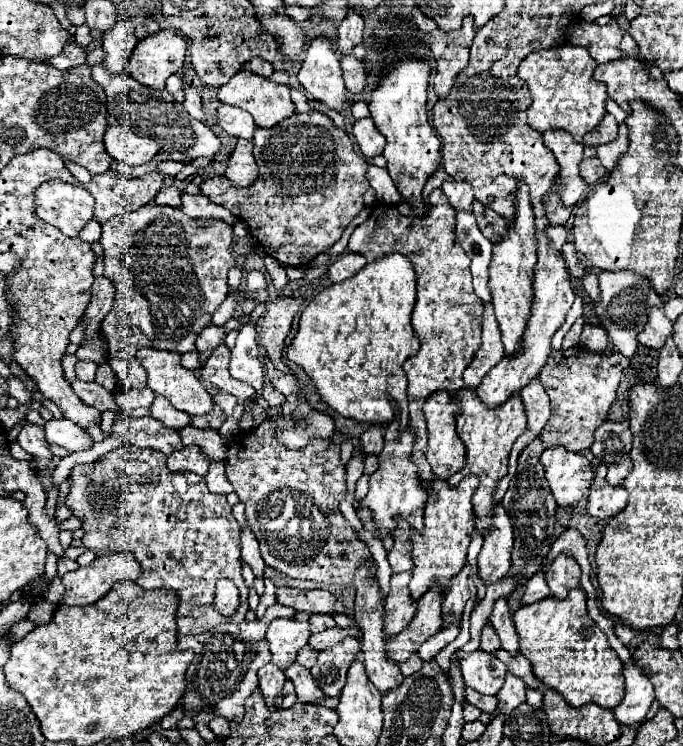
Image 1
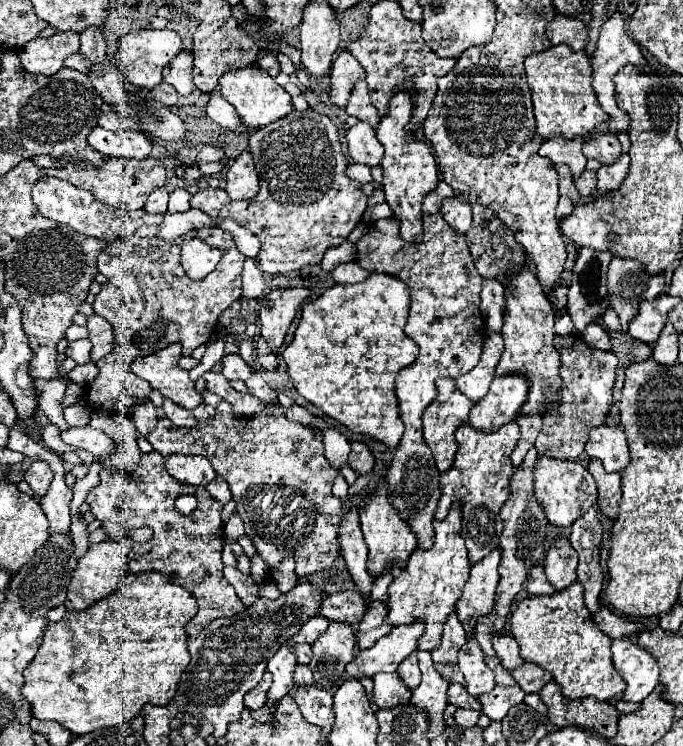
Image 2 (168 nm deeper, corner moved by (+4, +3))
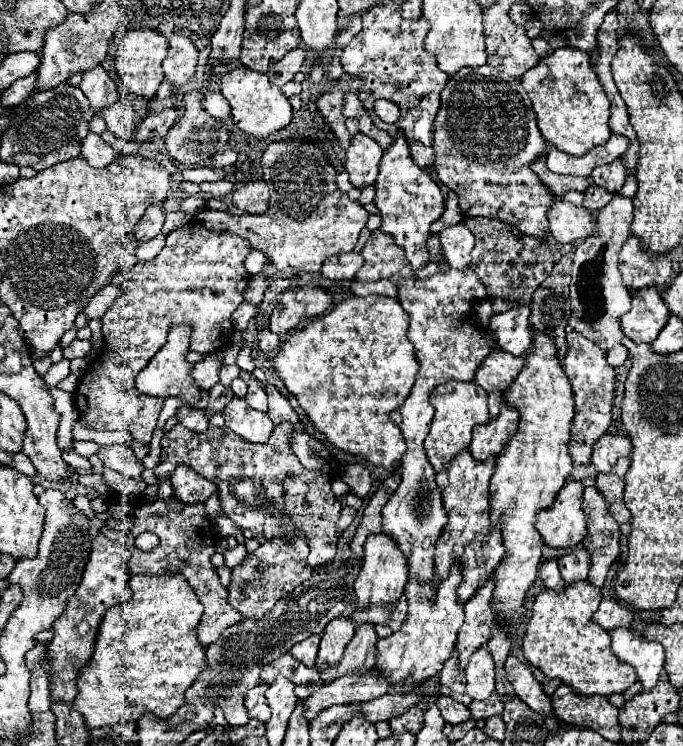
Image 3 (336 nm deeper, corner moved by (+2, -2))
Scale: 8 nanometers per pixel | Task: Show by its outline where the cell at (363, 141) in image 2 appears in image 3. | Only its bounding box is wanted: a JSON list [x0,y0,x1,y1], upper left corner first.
[346,134,382,188]

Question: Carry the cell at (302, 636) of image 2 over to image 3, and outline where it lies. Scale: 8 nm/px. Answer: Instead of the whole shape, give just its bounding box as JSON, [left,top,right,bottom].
[290,636,320,666]

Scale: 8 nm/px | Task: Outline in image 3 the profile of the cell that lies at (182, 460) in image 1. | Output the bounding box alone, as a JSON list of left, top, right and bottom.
[170,466,216,504]

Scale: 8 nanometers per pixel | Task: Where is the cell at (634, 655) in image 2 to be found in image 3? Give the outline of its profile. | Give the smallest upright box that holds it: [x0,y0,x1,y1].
[610,628,664,690]

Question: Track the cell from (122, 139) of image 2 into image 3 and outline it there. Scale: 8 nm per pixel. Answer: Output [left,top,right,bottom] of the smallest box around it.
[80,132,120,168]

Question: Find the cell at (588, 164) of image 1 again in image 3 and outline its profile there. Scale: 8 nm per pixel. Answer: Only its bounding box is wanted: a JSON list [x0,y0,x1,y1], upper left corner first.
[584,186,612,210]

